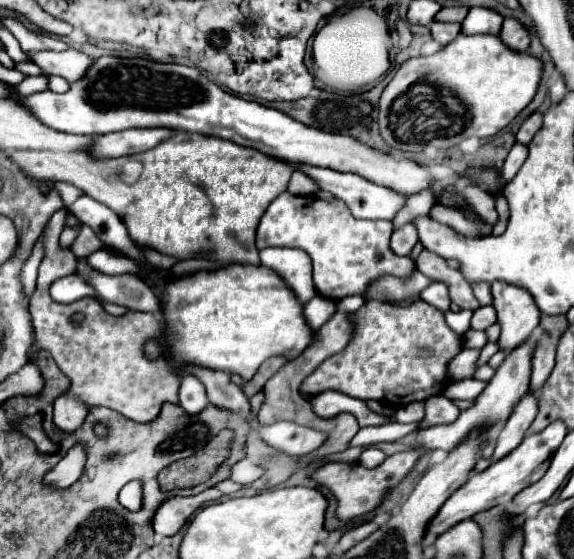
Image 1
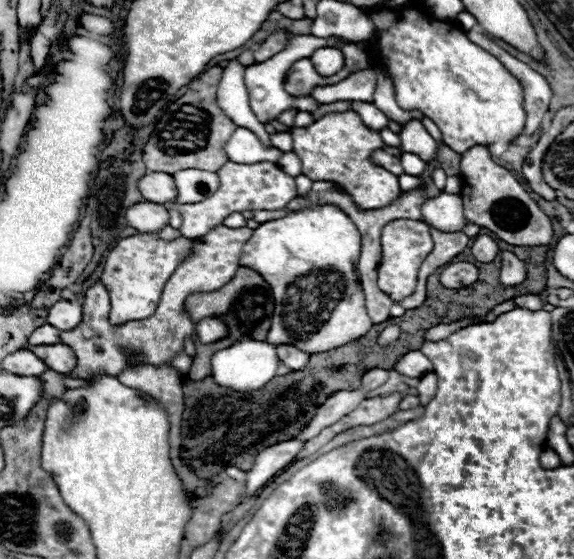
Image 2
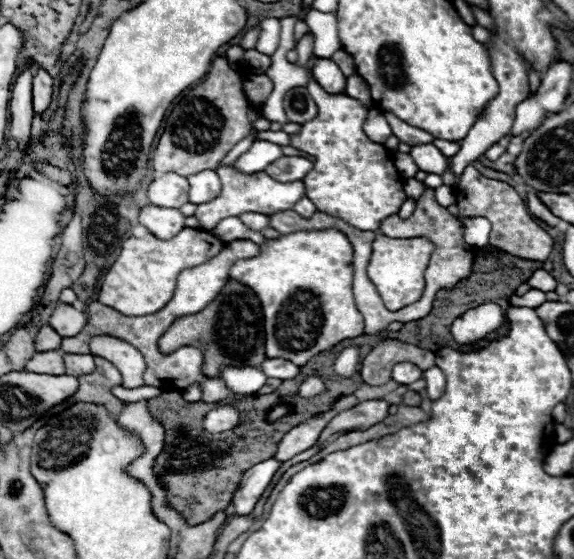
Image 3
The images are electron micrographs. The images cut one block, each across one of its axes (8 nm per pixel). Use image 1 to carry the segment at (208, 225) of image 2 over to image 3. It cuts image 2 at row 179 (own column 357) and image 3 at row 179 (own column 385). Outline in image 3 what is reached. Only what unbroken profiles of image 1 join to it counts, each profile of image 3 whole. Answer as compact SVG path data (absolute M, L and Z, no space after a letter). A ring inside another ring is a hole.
M218 166L216 174L222 180L222 192L218 198L214 198L212 202L206 202L202 206L196 208L194 216L200 222L200 228L204 230L212 230L216 228L216 224L228 216L240 216L244 212L260 212L270 216L272 212L282 212L288 208L294 208L294 204L306 194L304 184L302 182L278 182L274 178L270 178L266 172L256 172L256 174L242 174L232 166Z

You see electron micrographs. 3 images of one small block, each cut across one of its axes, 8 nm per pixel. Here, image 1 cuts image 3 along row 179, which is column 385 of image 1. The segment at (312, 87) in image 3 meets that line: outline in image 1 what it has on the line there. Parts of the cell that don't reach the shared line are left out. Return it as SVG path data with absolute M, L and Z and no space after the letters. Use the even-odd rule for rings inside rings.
M366 300L364 306L350 314L352 338L342 354L336 354L322 362L314 374L306 376L302 382L302 392L308 396L320 394L324 390L338 390L342 394L360 400L378 400L394 408L406 406L414 400L426 400L428 396L442 392L442 382L448 374L448 362L462 350L462 336L448 328L444 314L424 300L416 300L410 306L390 306L378 300Z

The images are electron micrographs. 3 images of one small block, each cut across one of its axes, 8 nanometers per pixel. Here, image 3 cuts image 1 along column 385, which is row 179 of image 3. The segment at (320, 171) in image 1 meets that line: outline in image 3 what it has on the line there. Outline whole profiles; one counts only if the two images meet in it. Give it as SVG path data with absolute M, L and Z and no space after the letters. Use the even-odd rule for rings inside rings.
M204 170L204 172L188 176L188 184L190 184L188 200L192 204L204 204L208 200L214 200L222 190L220 178L214 170Z

